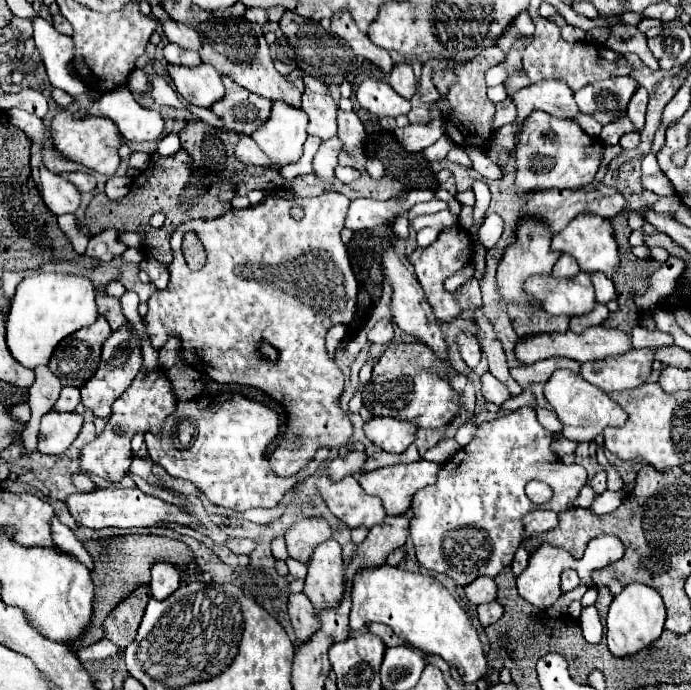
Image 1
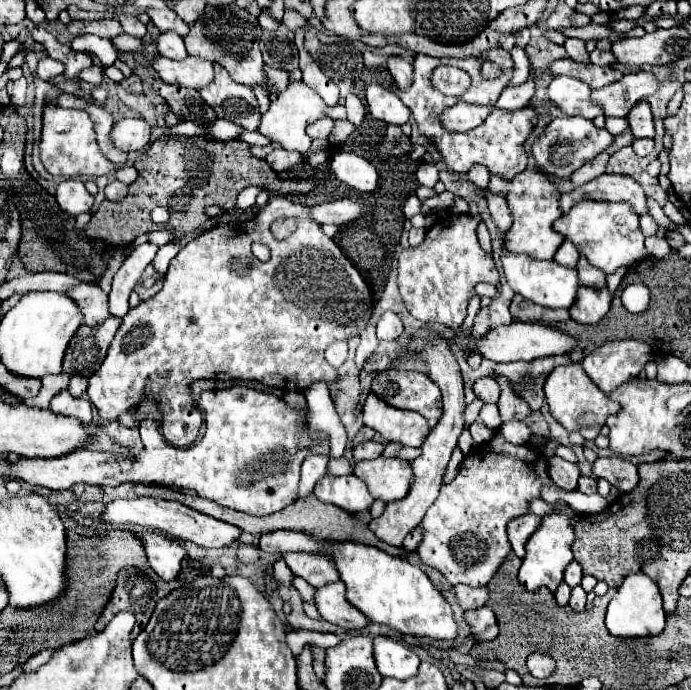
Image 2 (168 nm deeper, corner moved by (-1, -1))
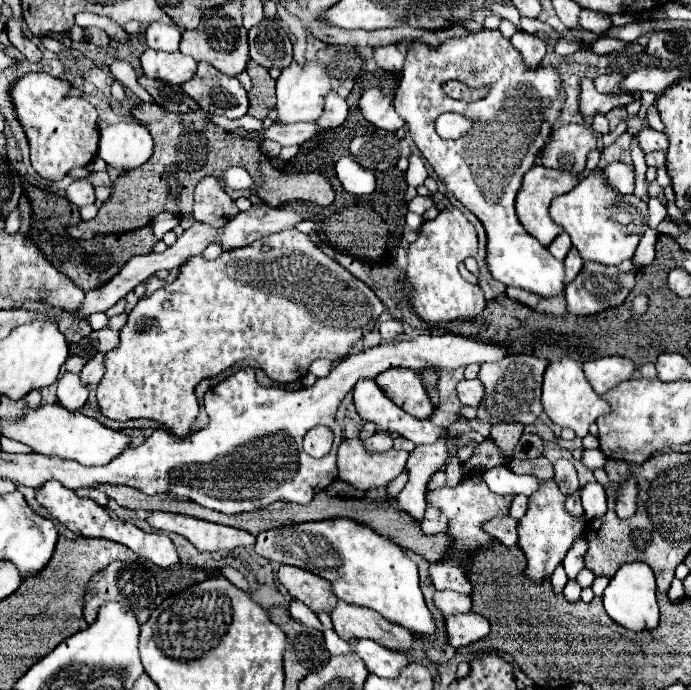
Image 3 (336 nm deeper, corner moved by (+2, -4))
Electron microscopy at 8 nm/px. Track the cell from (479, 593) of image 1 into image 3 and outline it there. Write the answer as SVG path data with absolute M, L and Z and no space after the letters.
M443 590L443 592L435 592L433 602L437 606L437 610L443 616L449 614L465 614L471 610L471 596L463 596L459 592L451 592L451 590Z

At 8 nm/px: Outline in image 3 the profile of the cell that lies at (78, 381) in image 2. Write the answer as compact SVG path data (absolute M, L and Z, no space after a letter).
M93 356L87 366L81 370L81 378L85 384L99 384L105 372L105 356Z

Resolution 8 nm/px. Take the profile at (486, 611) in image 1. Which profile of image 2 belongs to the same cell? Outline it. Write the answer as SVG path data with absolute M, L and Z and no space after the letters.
M486 605L480 609L474 609L474 611L466 611L464 619L472 627L472 635L478 641L488 641L488 639L494 639L498 635L496 615Z

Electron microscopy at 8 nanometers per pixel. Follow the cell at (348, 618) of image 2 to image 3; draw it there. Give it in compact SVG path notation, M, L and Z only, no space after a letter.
M339 602L337 608L331 612L331 618L335 632L343 640L369 638L393 652L407 652L415 640L411 632L405 632L405 628L397 628L397 624L389 624L379 612L373 612L369 608Z

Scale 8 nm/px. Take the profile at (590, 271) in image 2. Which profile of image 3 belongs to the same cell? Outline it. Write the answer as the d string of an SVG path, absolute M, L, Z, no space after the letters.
M577 248L569 250L569 256L563 260L563 264L565 264L565 284L569 284L579 274L579 270L583 268L583 258L579 256Z

